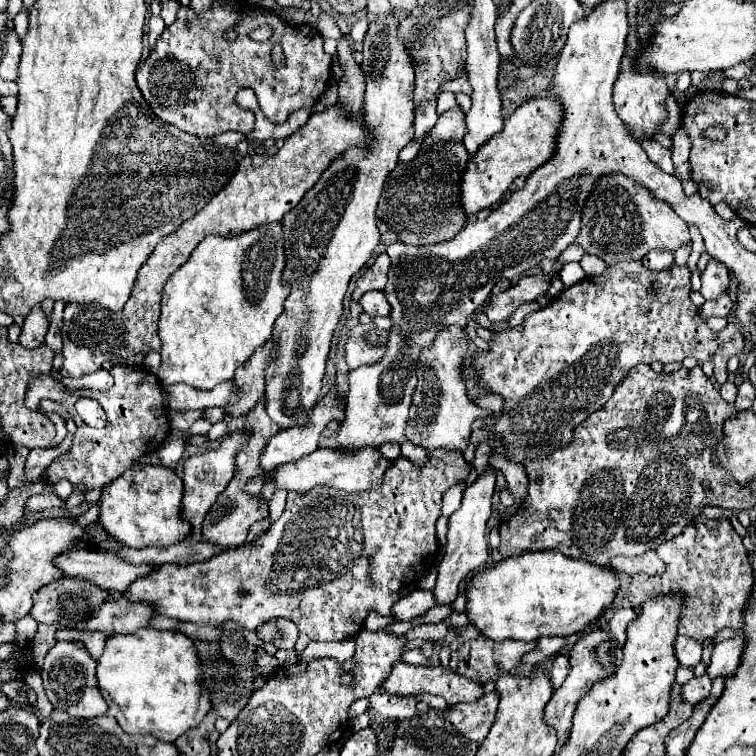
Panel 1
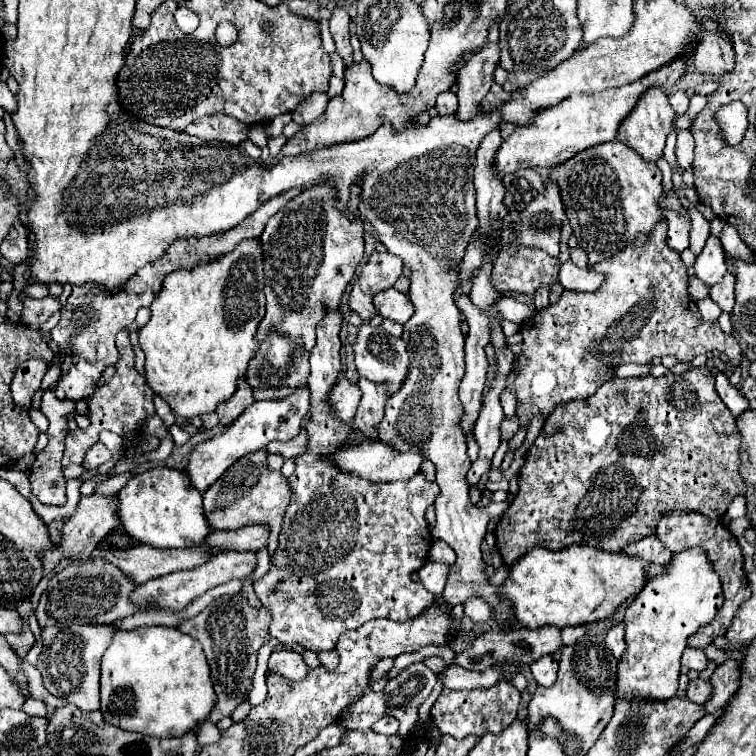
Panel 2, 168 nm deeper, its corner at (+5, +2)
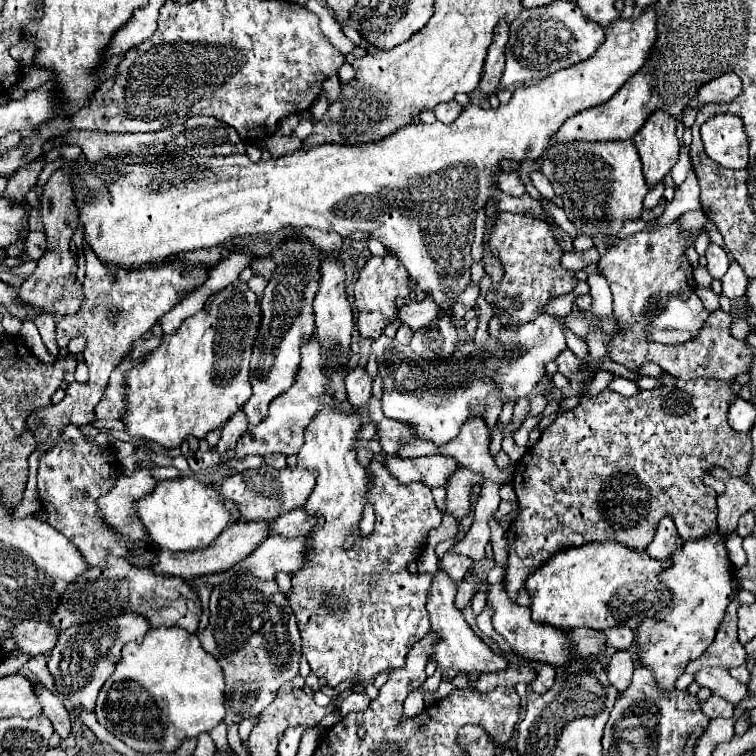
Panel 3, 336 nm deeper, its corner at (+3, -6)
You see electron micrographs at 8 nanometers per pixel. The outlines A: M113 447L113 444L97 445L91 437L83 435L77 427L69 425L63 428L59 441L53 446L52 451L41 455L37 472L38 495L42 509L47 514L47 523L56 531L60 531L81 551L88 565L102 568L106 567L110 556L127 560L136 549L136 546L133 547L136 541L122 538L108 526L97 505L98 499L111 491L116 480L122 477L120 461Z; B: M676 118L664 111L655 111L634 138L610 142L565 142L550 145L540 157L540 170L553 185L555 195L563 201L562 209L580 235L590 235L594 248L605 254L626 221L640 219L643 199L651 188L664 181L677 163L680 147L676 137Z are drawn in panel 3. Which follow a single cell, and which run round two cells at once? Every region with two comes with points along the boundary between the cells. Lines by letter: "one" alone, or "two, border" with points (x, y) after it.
A: one
B: two, border (632, 139), (640, 158), (641, 172), (650, 189)

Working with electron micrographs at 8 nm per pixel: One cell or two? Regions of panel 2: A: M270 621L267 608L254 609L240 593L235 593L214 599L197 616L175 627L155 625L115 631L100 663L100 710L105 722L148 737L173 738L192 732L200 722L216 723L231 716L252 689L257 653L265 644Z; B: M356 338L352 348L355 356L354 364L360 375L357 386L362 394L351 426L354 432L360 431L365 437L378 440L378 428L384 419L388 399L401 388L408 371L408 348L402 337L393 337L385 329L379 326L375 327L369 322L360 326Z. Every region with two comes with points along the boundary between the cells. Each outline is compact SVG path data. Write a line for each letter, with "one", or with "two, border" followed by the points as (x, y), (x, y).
A: two, border (175, 627), (194, 638), (201, 645), (208, 663), (215, 700), (204, 721)
B: two, border (360, 378), (368, 378), (374, 382), (383, 381), (390, 395)

